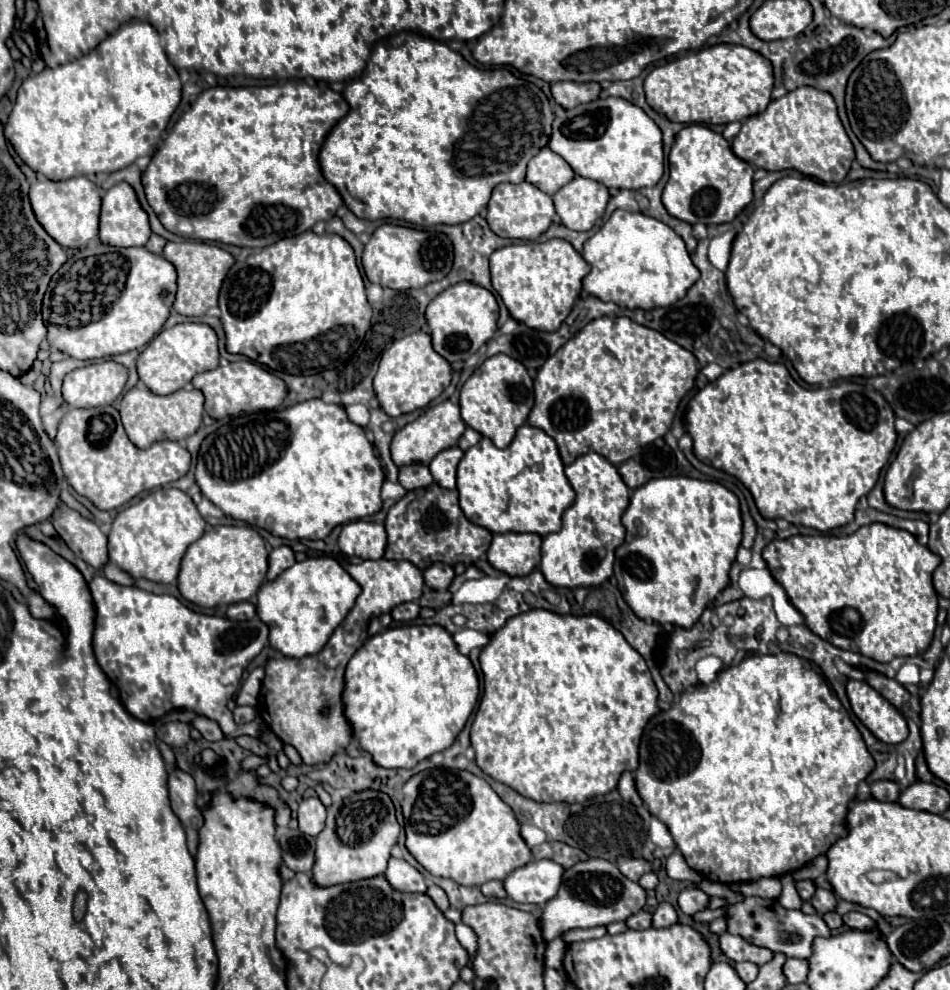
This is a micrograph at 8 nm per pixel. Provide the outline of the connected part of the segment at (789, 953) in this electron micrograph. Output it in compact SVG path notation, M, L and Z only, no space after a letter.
M745 897L743 901L729 903L725 907L725 919L727 931L731 935L739 935L757 947L765 947L773 953L783 953L785 957L807 959L813 939L817 935L831 935L829 927L819 915L805 915L799 909L785 909L777 899Z

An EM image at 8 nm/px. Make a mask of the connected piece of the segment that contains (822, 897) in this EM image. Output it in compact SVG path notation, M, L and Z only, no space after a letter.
M819 889L815 891L815 895L811 897L811 903L813 907L819 911L819 913L827 913L827 911L833 911L835 909L835 895L833 891L829 889Z

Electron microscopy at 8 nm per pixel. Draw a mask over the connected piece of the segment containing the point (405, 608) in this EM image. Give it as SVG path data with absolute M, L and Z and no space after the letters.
M411 601L411 603L403 603L403 605L397 605L393 611L391 611L391 617L395 619L395 621L413 621L413 619L417 619L419 617L419 611L421 611L421 607L419 607L419 603L415 603L415 601Z

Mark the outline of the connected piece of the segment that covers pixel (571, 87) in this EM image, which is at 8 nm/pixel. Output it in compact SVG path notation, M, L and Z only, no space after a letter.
M559 81L559 83L551 85L551 95L563 109L573 109L575 105L589 103L589 101L597 99L599 93L601 93L601 87L597 83Z

